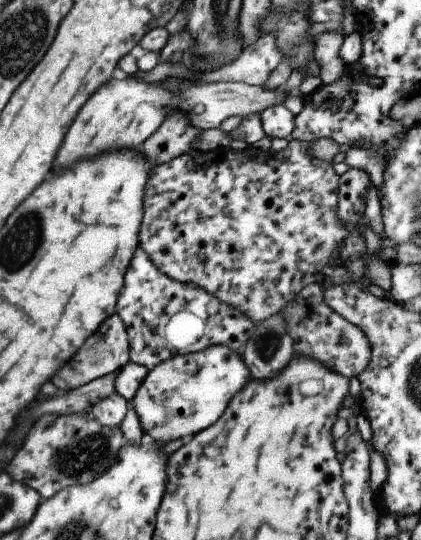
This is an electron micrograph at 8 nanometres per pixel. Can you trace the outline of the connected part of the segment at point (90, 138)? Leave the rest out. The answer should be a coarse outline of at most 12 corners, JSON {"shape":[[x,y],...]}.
{"shape":[[246,83],[102,84],[78,112],[56,168],[137,150],[170,110],[194,128],[280,106]]}

